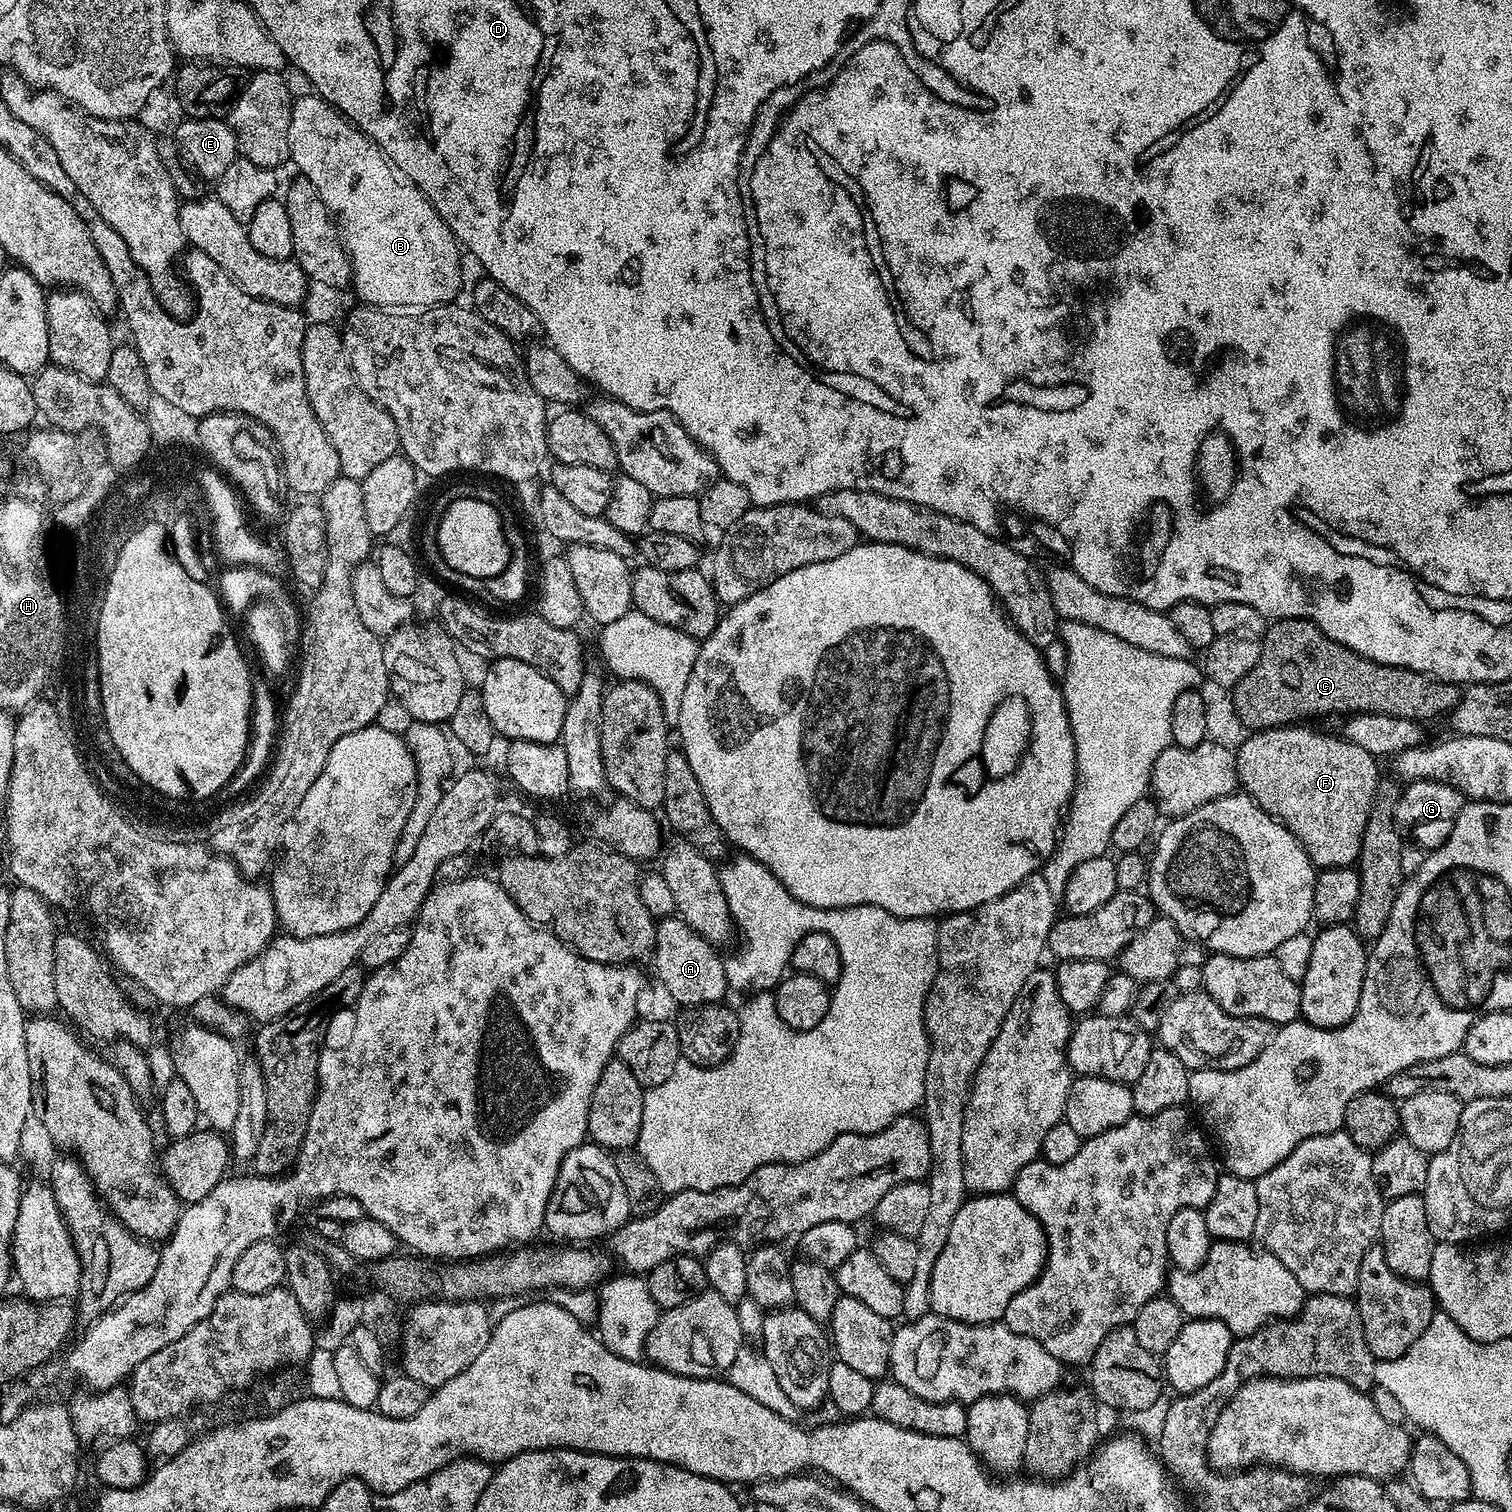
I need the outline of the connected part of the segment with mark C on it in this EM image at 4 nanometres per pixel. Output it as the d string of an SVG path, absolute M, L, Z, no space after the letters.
M1277 620L1269 623L1264 639L1260 641L1260 657L1254 670L1250 670L1250 674L1246 674L1246 678L1242 678L1242 682L1238 682L1231 691L1234 710L1245 728L1263 730L1292 726L1297 722L1312 722L1315 716L1332 716L1335 712L1373 712L1429 722L1443 712L1444 715L1451 713L1458 706L1462 688L1459 684L1436 680L1424 672L1367 660L1354 650L1342 646L1342 642L1334 642L1334 638L1308 620Z

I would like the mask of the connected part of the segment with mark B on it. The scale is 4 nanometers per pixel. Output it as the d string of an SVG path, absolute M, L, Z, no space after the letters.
M309 94L309 96L298 96L293 99L292 113L290 114L290 160L293 165L296 163L297 169L295 171L299 175L314 182L322 202L334 217L340 239L343 240L344 248L352 263L351 287L356 288L356 296L360 299L357 301L381 310L427 310L453 303L457 299L456 295L460 292L460 252L462 253L462 248L456 235L450 230L450 226L446 226L446 222L438 214L436 207L428 201L423 192L415 184L402 178L400 173L392 167L391 160L384 155L383 150L361 128L357 128L348 117L336 112L332 105L327 100L323 100L321 96Z

